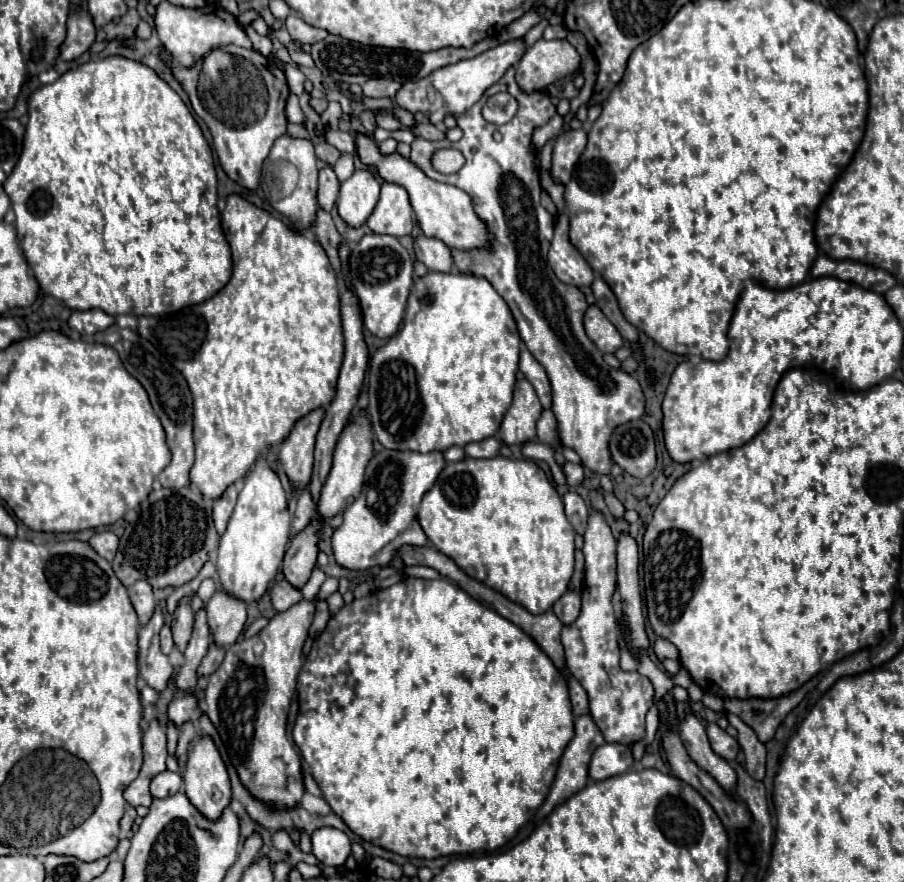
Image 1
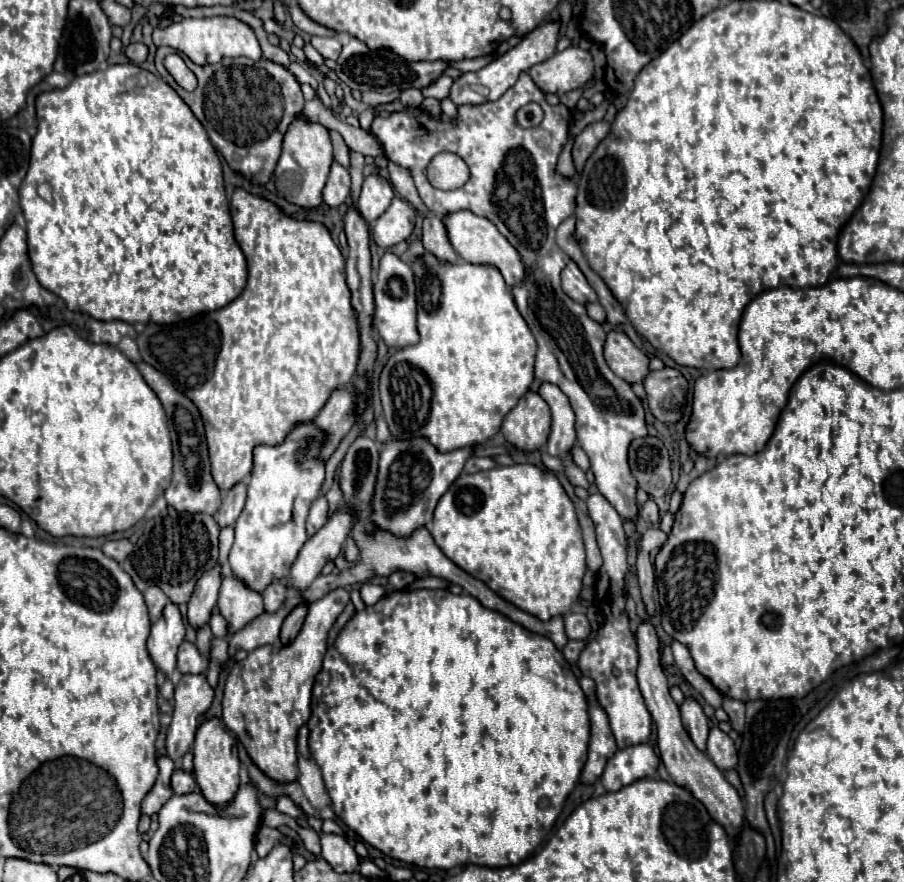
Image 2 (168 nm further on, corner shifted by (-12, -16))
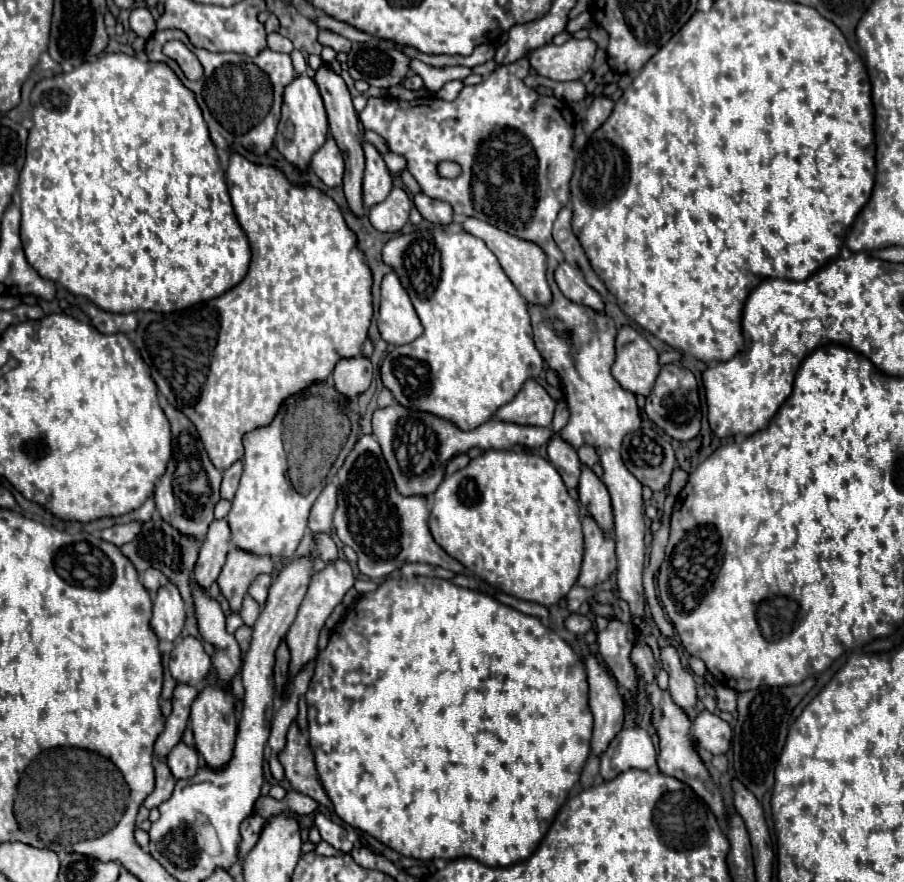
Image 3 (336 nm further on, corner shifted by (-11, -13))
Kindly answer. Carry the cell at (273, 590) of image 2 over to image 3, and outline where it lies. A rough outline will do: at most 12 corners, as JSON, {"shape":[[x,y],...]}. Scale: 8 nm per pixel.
{"shape":[[258,575],[248,593],[264,605],[270,589],[270,575]]}

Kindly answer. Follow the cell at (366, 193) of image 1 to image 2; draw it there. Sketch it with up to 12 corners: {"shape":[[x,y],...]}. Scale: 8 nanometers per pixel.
{"shape":[[379,174],[363,182],[357,208],[371,224],[395,198]]}

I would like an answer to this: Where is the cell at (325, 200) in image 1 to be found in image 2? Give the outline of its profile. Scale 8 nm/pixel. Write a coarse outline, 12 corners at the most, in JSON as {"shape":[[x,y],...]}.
{"shape":[[333,162],[323,188],[325,204],[339,208],[349,196],[347,168]]}

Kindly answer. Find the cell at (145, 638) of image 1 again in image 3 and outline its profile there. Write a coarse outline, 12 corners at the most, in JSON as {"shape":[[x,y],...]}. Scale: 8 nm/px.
{"shape":[[166,583],[156,593],[150,625],[176,641],[186,611],[180,591]]}

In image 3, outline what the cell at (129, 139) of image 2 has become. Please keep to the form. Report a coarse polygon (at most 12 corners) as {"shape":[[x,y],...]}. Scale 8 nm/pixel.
{"shape":[[104,53],[38,81],[28,263],[110,313],[242,281],[194,93]]}

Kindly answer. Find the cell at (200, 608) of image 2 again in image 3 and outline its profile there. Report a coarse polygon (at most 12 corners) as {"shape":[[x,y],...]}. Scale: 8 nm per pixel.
{"shape":[[214,519],[194,567],[208,589],[218,579],[232,541],[228,521]]}

